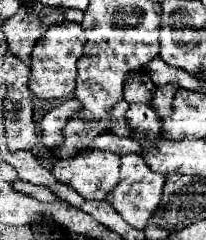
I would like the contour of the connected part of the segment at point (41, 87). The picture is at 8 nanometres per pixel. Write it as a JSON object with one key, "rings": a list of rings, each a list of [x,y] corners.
{"rings":[[[59,23],[49,25],[45,37],[39,39],[31,53],[31,75],[29,89],[41,101],[69,99],[77,85],[77,59],[83,55],[83,29],[79,23]]]}

